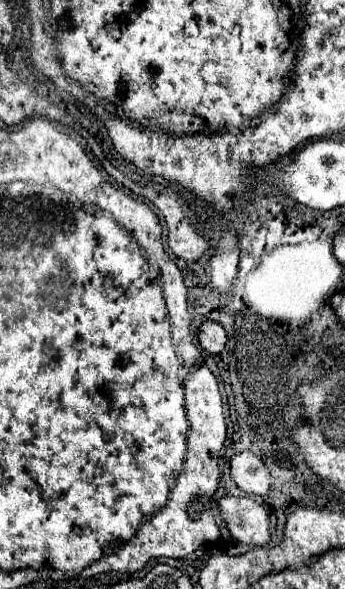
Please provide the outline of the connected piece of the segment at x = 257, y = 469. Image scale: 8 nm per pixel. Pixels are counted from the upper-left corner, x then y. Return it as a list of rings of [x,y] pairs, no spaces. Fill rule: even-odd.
[[[241,452],[231,458],[231,478],[247,494],[265,496],[271,490],[271,474],[253,452]]]

